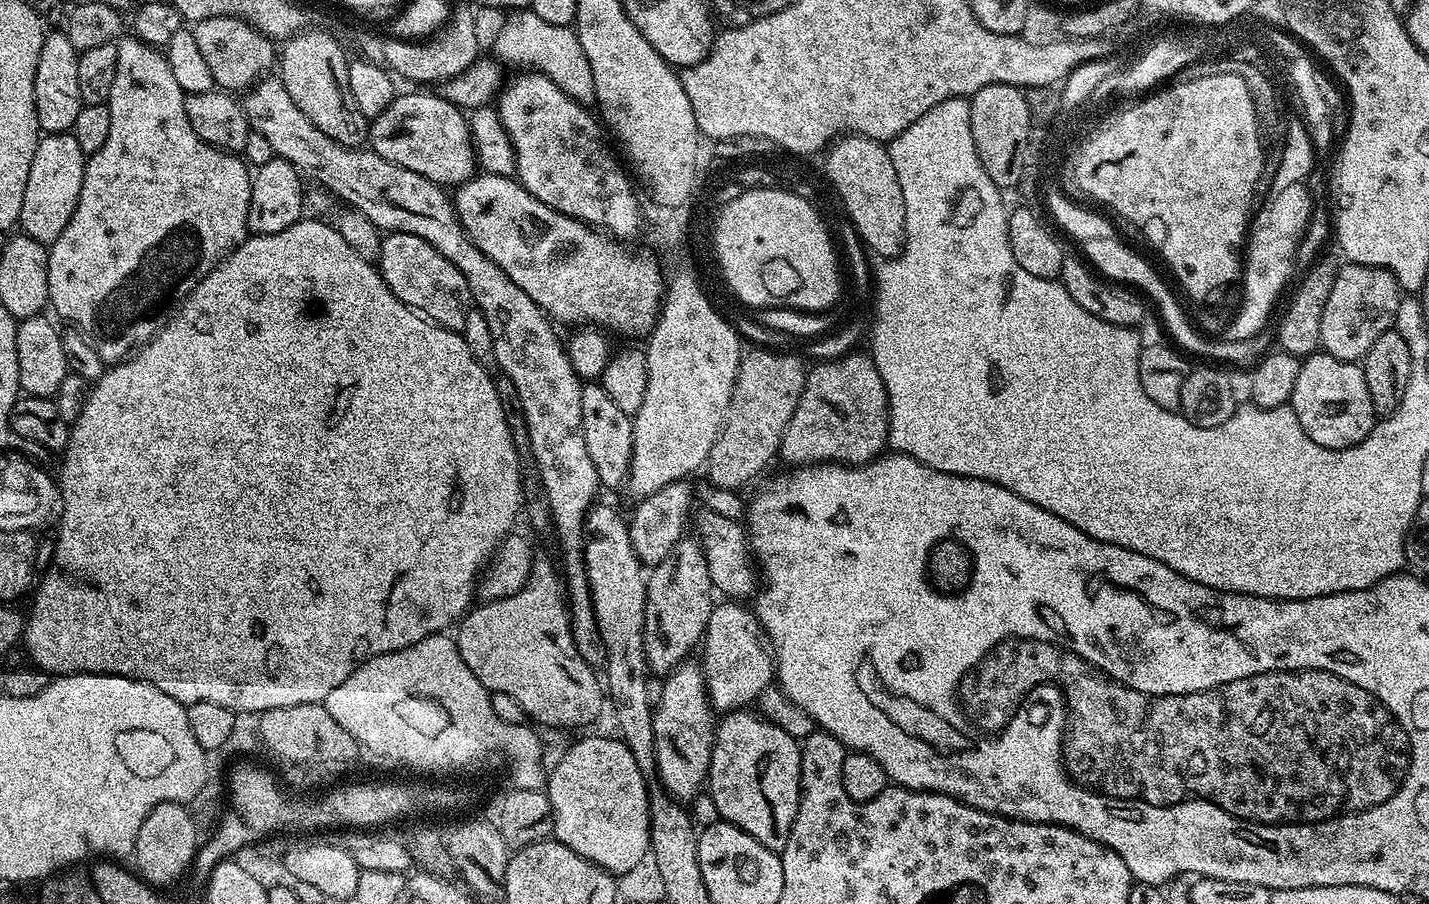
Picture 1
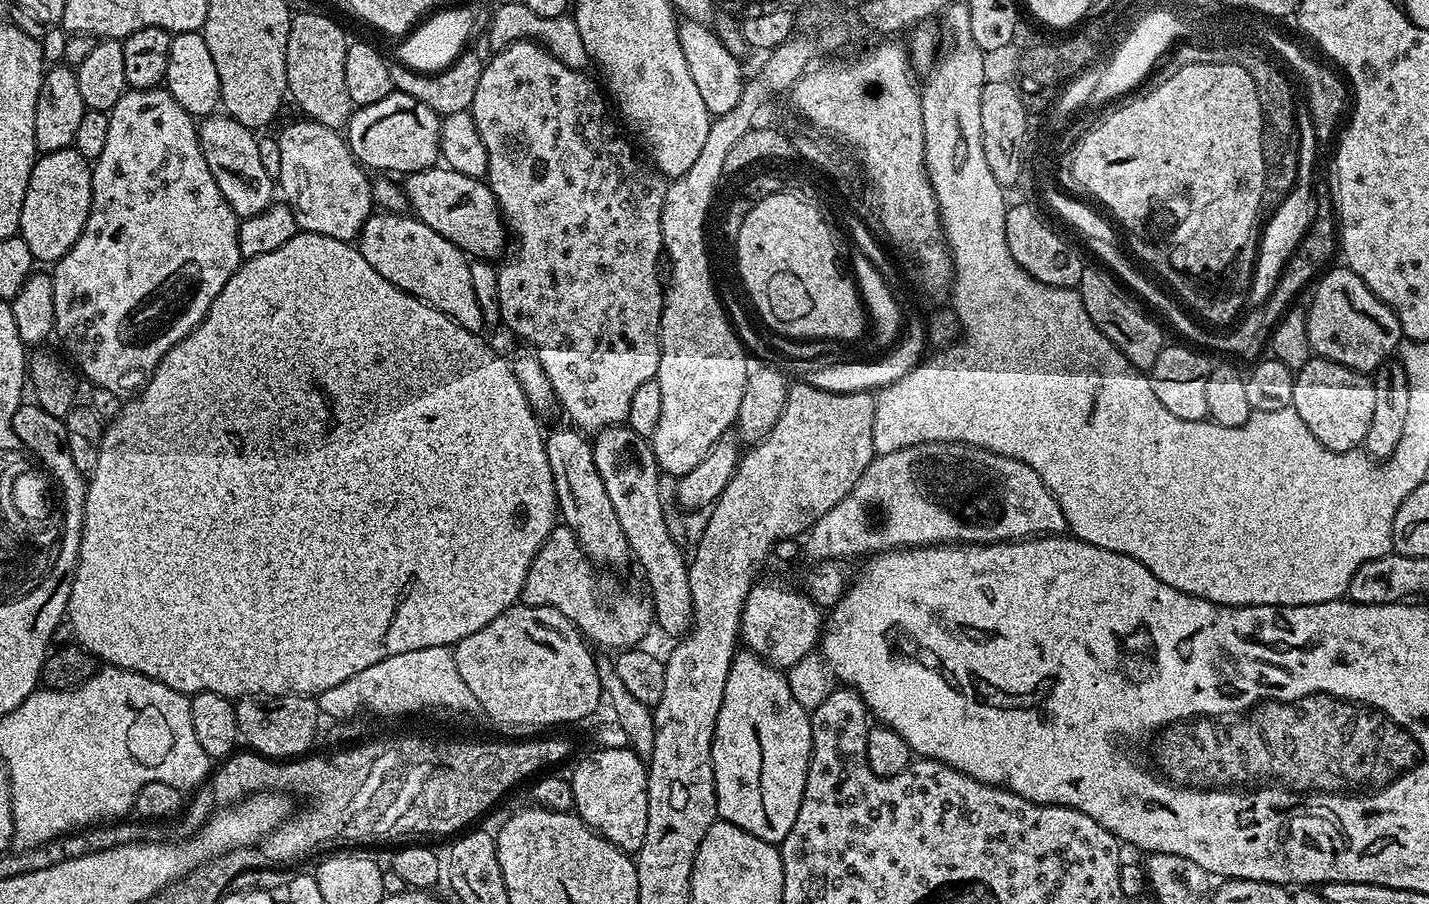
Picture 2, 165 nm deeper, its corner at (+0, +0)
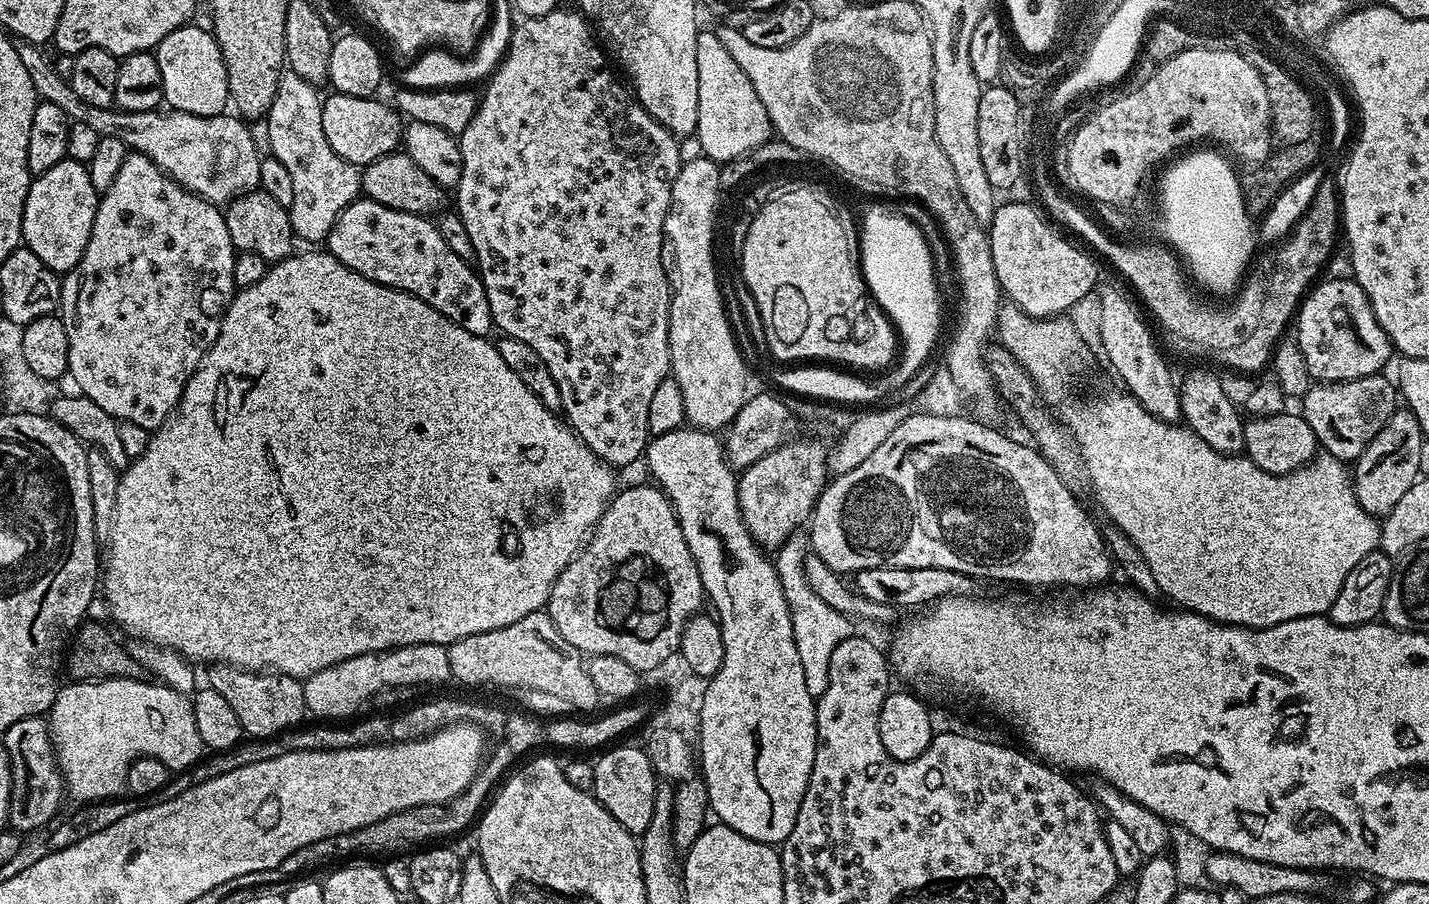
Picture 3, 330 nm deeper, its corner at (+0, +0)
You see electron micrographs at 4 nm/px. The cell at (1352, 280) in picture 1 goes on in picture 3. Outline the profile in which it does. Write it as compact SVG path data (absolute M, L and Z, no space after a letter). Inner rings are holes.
M1355 279L1328 280L1325 284L1317 283L1305 295L1294 320L1294 339L1299 342L1302 354L1306 358L1306 366L1310 370L1313 381L1333 384L1339 380L1366 378L1385 371L1388 359L1394 356L1394 349L1386 330L1378 326L1378 318L1374 318L1374 310Z

